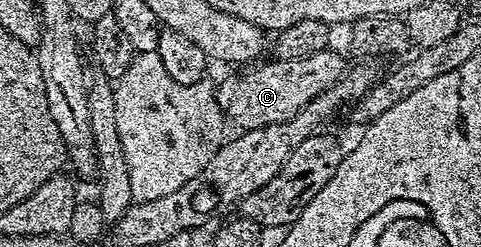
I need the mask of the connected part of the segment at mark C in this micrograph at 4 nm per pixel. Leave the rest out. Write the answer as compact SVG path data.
M331 48L316 52L316 56L273 60L267 66L243 69L246 70L243 74L234 74L222 83L217 83L218 106L233 125L234 122L238 125L239 131L255 130L268 124L292 120L307 104L316 100L316 96L328 92L346 73L348 62L336 50Z

